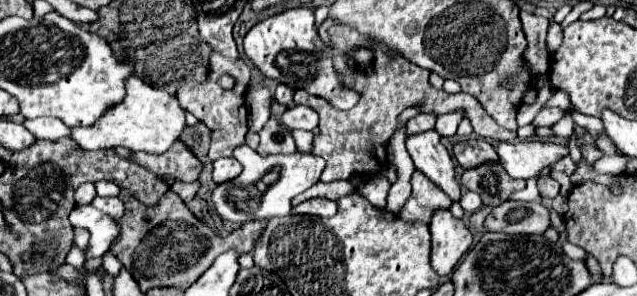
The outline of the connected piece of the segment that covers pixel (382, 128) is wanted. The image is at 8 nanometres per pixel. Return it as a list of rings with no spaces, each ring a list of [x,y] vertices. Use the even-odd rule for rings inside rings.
[[[325,19],[323,25],[319,27],[319,37],[323,43],[333,47],[335,53],[335,69],[343,83],[357,93],[361,93],[361,101],[349,109],[349,111],[339,111],[331,107],[325,99],[311,97],[307,91],[297,91],[295,93],[295,105],[307,105],[315,109],[321,117],[319,129],[321,133],[315,137],[315,155],[321,155],[327,161],[327,167],[321,175],[323,183],[329,181],[339,181],[339,179],[349,179],[353,173],[359,175],[375,175],[381,171],[387,155],[387,141],[391,139],[393,131],[397,129],[397,117],[413,105],[421,107],[421,113],[434,113],[435,115],[445,115],[451,111],[463,111],[465,117],[471,121],[473,131],[481,139],[495,139],[495,141],[515,141],[517,133],[507,131],[499,127],[479,105],[479,101],[467,93],[457,93],[449,95],[445,91],[439,91],[431,87],[429,75],[431,71],[417,67],[409,59],[403,59],[397,51],[391,51],[389,47],[381,47],[379,41],[373,41],[353,27],[339,25],[333,19]]]

